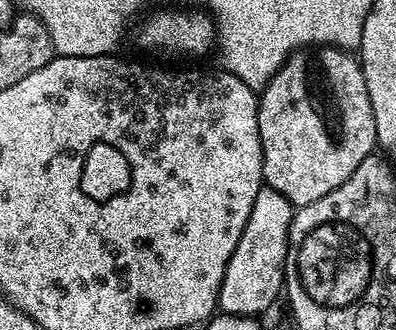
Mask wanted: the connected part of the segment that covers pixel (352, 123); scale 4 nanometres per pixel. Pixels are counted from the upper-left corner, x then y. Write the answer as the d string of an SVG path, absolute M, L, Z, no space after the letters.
M308 46L287 57L277 74L258 93L259 109L257 126L263 151L263 179L266 187L285 194L296 209L304 208L317 198L325 198L329 190L337 190L361 166L367 156L376 151L375 119L369 102L369 90L365 90L363 68L358 55L346 48Z

